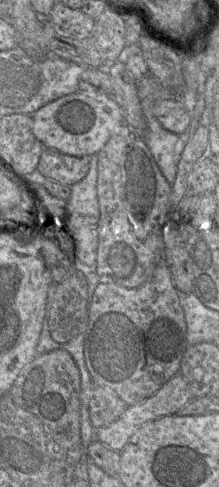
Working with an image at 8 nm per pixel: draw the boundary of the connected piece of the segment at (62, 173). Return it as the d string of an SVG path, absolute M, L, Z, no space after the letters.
M45 148L36 170L46 179L72 186L86 176L90 167L89 162L90 156L71 156Z

